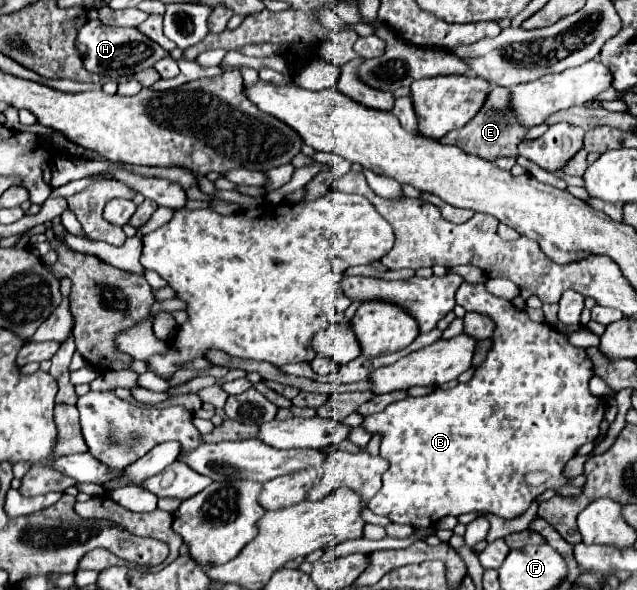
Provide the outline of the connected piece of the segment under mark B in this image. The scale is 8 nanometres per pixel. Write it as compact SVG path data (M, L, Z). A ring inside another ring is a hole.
M462 282L462 286L456 292L456 304L464 306L466 310L474 310L474 312L486 314L486 316L490 316L496 322L494 344L492 344L486 360L482 362L482 366L476 368L474 378L470 382L458 384L458 386L454 386L450 390L436 388L436 390L432 390L426 396L406 396L404 400L398 400L398 402L388 404L386 410L382 410L378 414L366 416L364 418L364 424L362 424L372 436L378 434L382 438L382 442L380 442L380 456L390 462L390 468L382 476L384 486L368 502L368 506L370 506L370 510L374 514L386 516L386 518L390 518L396 524L408 524L412 528L434 526L444 516L460 516L464 512L492 512L492 514L502 516L502 518L516 518L516 516L524 514L528 510L530 502L536 496L540 496L544 490L548 490L548 488L556 488L558 494L564 494L564 496L576 496L576 494L580 494L580 488L572 488L572 486L566 484L566 478L562 476L562 468L576 454L576 450L582 444L596 440L596 436L600 432L600 422L602 422L604 410L606 410L606 406L602 408L600 398L592 396L590 390L588 390L588 380L594 376L594 372L592 372L590 360L586 358L586 352L582 348L572 346L556 328L552 328L552 326L548 326L544 322L532 322L524 310L518 310L508 300L498 298L498 296L492 296L490 292L486 292L484 284L468 284L468 282Z

